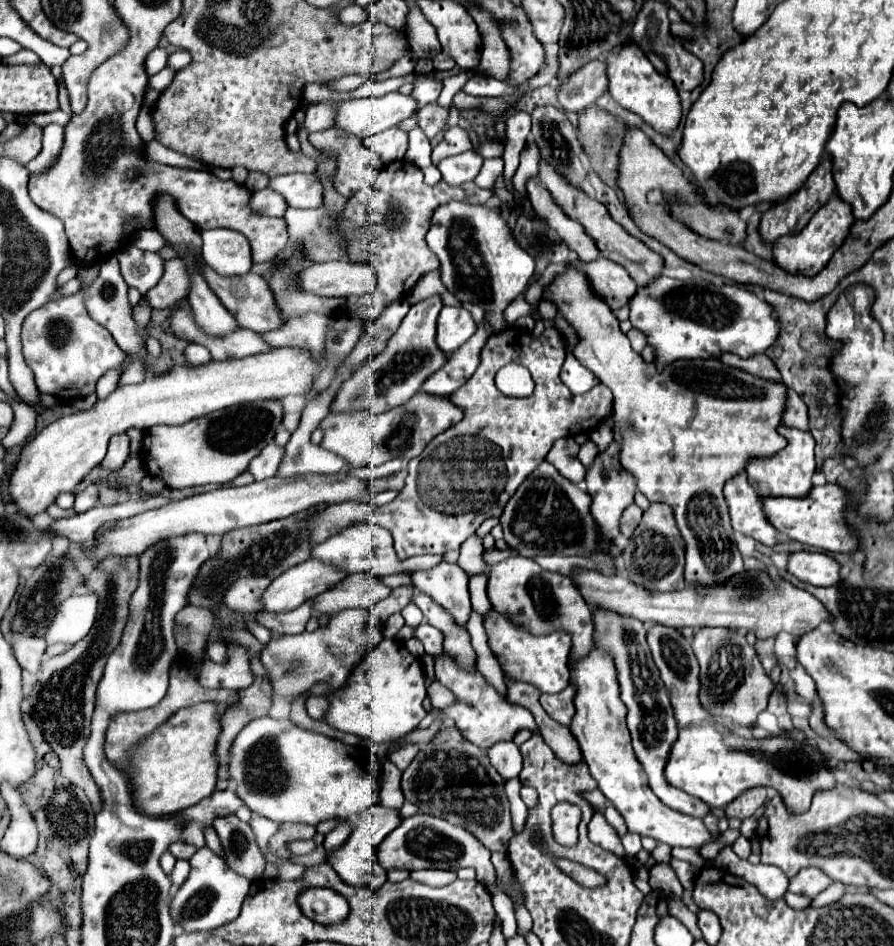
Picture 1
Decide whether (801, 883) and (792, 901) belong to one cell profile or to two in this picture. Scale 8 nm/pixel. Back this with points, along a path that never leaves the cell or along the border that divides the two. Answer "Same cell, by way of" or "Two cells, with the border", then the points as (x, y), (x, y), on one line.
Two cells, with the border (788, 890), (791, 893), (795, 893), (797, 895), (804, 895), (805, 897), (809, 897), (809, 899), (813, 900)

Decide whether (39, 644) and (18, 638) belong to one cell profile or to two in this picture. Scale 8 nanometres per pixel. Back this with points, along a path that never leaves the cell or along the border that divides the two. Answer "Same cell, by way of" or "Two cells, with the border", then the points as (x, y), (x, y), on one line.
Same cell, by way of (29, 642)

